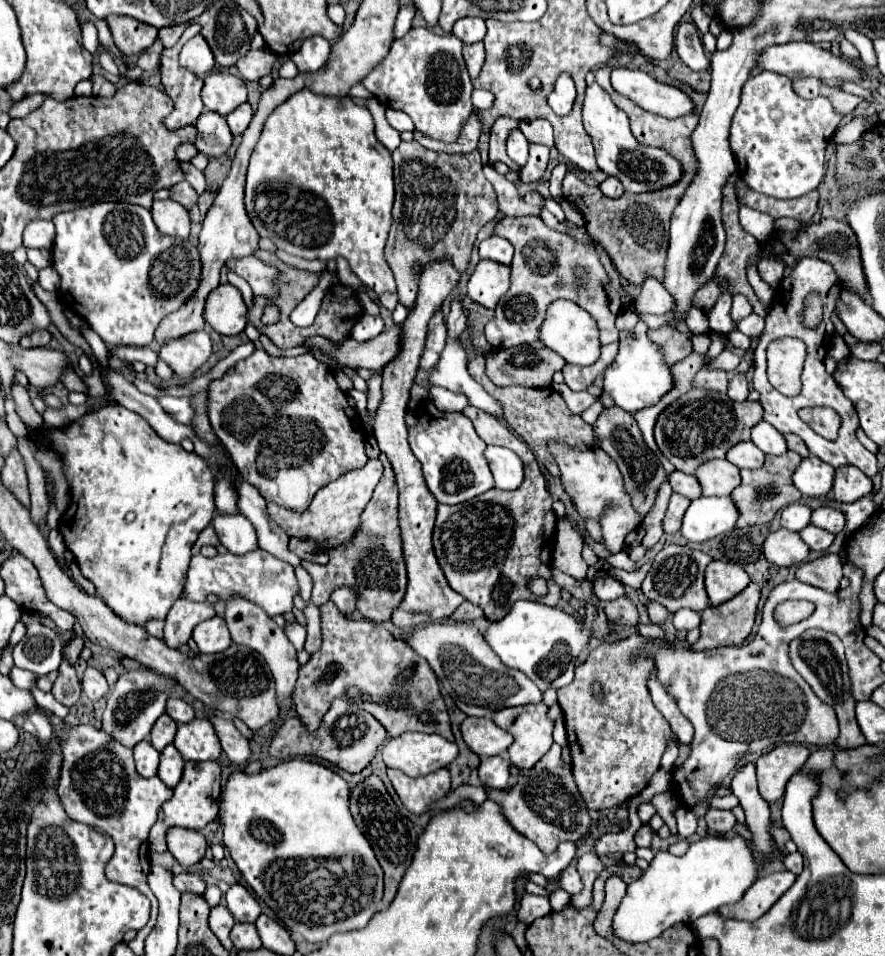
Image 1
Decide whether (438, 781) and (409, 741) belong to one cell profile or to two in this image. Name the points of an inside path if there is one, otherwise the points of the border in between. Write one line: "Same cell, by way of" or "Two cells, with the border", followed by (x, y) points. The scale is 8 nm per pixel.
Two cells, with the border (386, 769), (395, 768), (407, 774), (410, 778), (419, 778), (438, 771), (440, 768), (448, 767)

